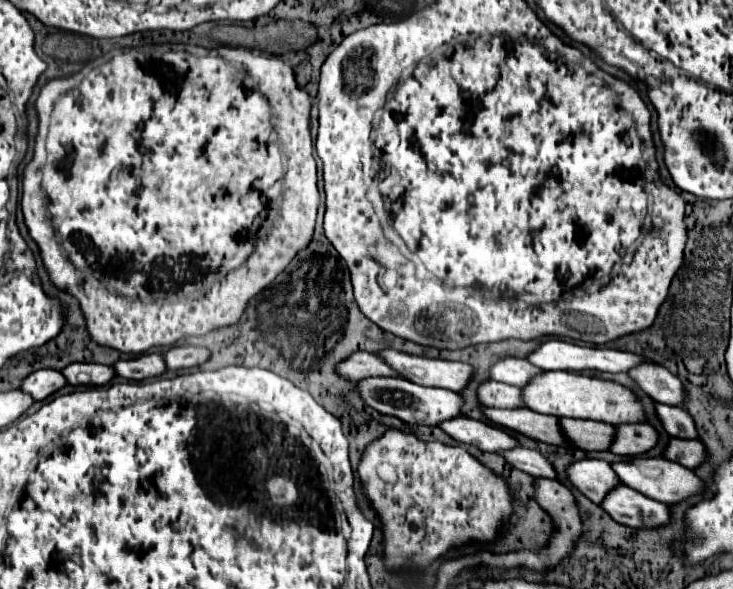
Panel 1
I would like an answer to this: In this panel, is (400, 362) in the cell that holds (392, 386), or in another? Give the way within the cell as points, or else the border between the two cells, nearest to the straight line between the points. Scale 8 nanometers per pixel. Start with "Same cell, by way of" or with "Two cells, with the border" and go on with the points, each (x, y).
Two cells, with the border (399, 376), (408, 379), (408, 381), (412, 381), (412, 383), (417, 383), (418, 385), (449, 389), (450, 391), (459, 392)

